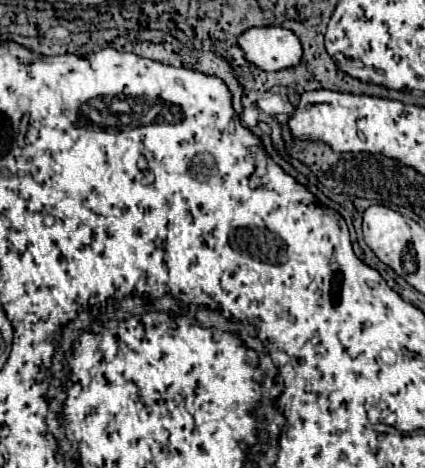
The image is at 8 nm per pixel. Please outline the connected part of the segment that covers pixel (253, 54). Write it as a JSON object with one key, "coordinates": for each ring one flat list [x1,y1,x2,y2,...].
{"coordinates":[[284,27,248,29,238,43,244,49,244,57,262,71,278,71,298,65,303,53,298,37]]}

